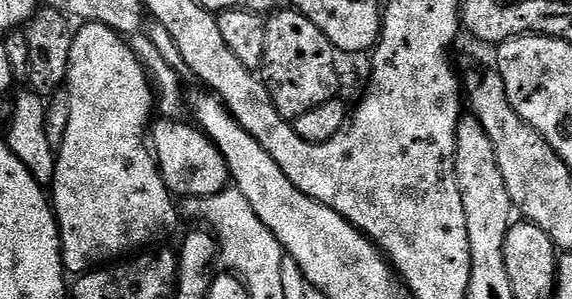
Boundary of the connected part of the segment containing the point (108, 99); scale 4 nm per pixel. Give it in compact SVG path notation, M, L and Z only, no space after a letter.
M89 22L83 23L81 27L74 33L70 73L65 83L65 87L70 94L72 118L68 122L68 134L64 134L64 142L56 152L52 185L52 207L54 215L58 217L58 230L62 234L62 264L65 266L67 273L70 274L85 274L93 269L109 265L127 254L134 254L147 246L157 245L154 243L157 240L164 239L178 224L178 212L174 209L175 197L166 187L162 172L158 168L158 161L151 145L148 143L148 133L152 128L150 111L153 113L156 108L156 89L151 77L146 74L146 65L138 61L138 55L130 49L127 37L123 36L121 32L114 32L103 24L91 24Z

